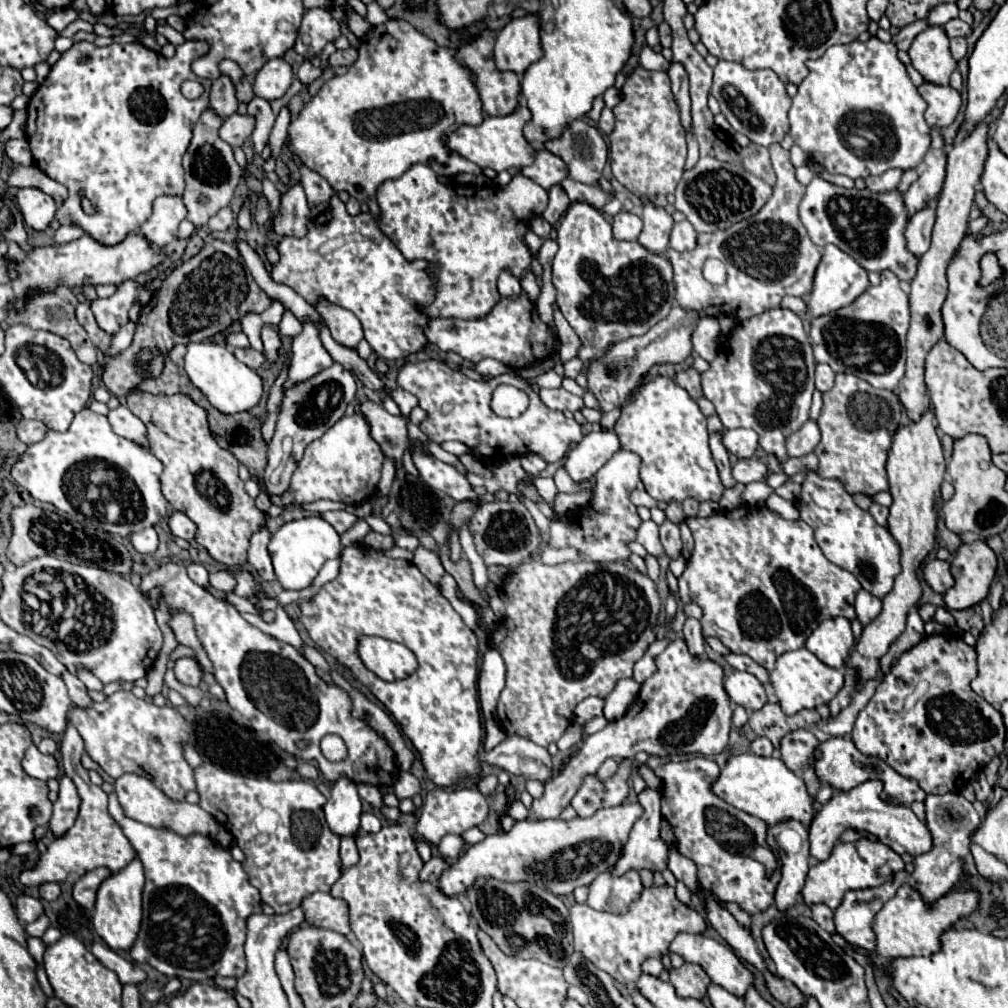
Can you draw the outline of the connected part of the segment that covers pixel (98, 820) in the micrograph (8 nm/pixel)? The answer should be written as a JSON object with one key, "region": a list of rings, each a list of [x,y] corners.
{"region":[[[67,722],[67,730],[63,734],[61,740],[61,754],[63,754],[63,768],[65,774],[75,782],[79,796],[81,796],[81,808],[79,808],[79,816],[75,820],[75,824],[59,838],[55,838],[47,850],[39,856],[37,864],[31,868],[25,868],[19,874],[19,884],[25,888],[31,886],[41,886],[45,882],[65,882],[71,874],[75,876],[83,876],[95,868],[109,868],[111,872],[117,872],[121,868],[125,868],[137,854],[133,850],[133,846],[129,844],[129,840],[125,838],[125,834],[121,832],[121,828],[113,822],[113,818],[107,812],[107,794],[101,790],[101,786],[91,784],[89,780],[89,772],[81,766],[81,756],[85,752],[85,746],[81,742],[81,736],[77,732],[77,728]]]}

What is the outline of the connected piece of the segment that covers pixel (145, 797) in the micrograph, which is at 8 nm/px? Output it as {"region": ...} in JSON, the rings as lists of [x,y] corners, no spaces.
{"region":[[[123,774],[115,780],[115,792],[119,798],[119,804],[123,806],[125,814],[133,820],[139,820],[143,824],[149,826],[165,826],[175,830],[181,836],[189,836],[193,832],[205,834],[209,838],[215,838],[217,834],[217,820],[205,812],[199,804],[189,804],[189,802],[169,802],[169,798],[165,798],[165,794],[145,776],[137,776],[137,774]]]}

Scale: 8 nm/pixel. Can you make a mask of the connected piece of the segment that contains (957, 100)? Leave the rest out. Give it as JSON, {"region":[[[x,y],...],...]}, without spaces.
{"region":[[[923,82],[919,86],[919,94],[923,96],[923,100],[929,106],[925,110],[925,120],[929,122],[929,126],[939,126],[939,128],[949,126],[955,120],[959,108],[963,104],[961,94],[955,88],[951,88],[949,84],[939,86],[939,84],[931,84],[931,82]]]}

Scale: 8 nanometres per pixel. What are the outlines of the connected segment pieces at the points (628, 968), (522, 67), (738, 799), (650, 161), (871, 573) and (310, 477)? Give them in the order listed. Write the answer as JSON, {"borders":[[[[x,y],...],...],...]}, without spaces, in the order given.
{"borders":[[[[671,886],[643,888],[641,898],[633,902],[627,914],[609,914],[593,910],[587,904],[575,904],[571,906],[571,922],[575,950],[627,988],[631,988],[639,978],[641,962],[647,956],[659,958],[663,952],[667,952],[667,946],[677,932],[701,934],[705,930],[703,916],[697,910],[681,904],[675,898],[675,890]]],[[[535,14],[511,20],[503,30],[497,32],[495,62],[499,70],[511,70],[523,74],[529,64],[541,58],[541,26]]],[[[751,752],[731,756],[719,778],[713,782],[711,790],[727,804],[763,820],[769,826],[785,818],[797,818],[809,826],[813,818],[813,800],[809,798],[803,780],[795,776],[779,758],[761,758]]],[[[637,66],[633,74],[627,76],[621,102],[613,108],[613,114],[615,130],[609,134],[613,176],[639,198],[673,194],[687,158],[687,132],[681,124],[679,106],[673,98],[667,72],[651,72]]],[[[807,472],[801,486],[801,520],[813,528],[823,554],[839,568],[851,572],[865,590],[883,598],[891,590],[893,578],[901,572],[899,544],[889,528],[877,524],[871,512],[861,510],[839,478],[823,478],[817,472]]],[[[355,412],[353,416],[343,416],[319,440],[313,440],[307,446],[305,456],[291,478],[289,490],[299,504],[311,504],[315,500],[345,504],[363,502],[377,492],[383,460],[385,456],[381,454],[381,448],[373,442],[373,438],[369,438],[367,422]]]]}

